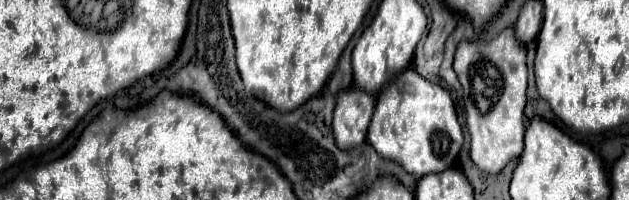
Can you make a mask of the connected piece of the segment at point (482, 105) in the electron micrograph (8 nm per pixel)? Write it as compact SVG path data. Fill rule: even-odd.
M506 29L496 41L478 45L460 41L454 71L464 87L466 125L470 131L470 157L484 173L500 173L510 159L520 157L524 149L524 105L528 89L526 49Z

